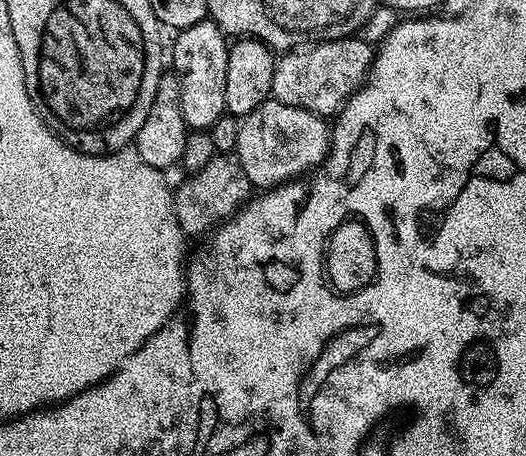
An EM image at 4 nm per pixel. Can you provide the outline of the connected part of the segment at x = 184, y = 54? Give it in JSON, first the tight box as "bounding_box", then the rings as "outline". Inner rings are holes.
{"bounding_box":[170,17,229,129],"outline":[[[206,17],[186,29],[176,31],[176,40],[170,47],[170,67],[177,79],[180,80],[180,108],[185,124],[192,129],[210,129],[214,121],[218,121],[220,115],[225,114],[226,108],[226,65],[228,64],[229,40],[224,34],[224,30],[211,18]]]}

